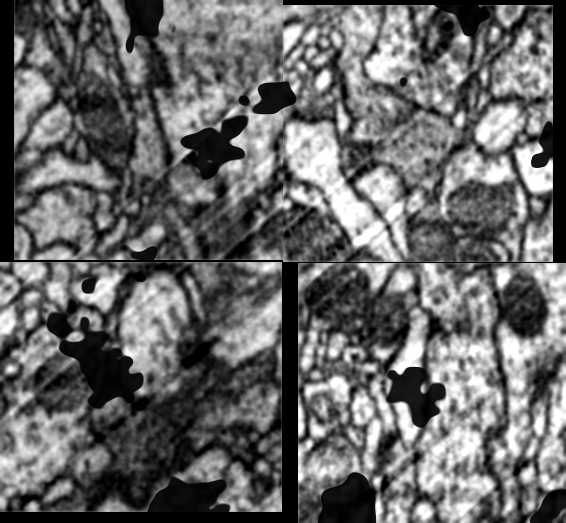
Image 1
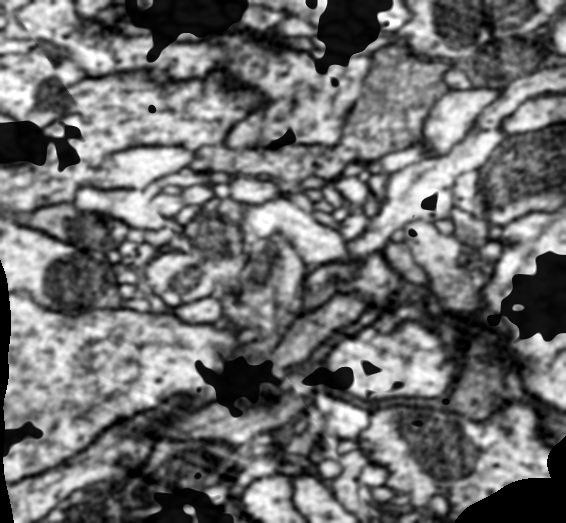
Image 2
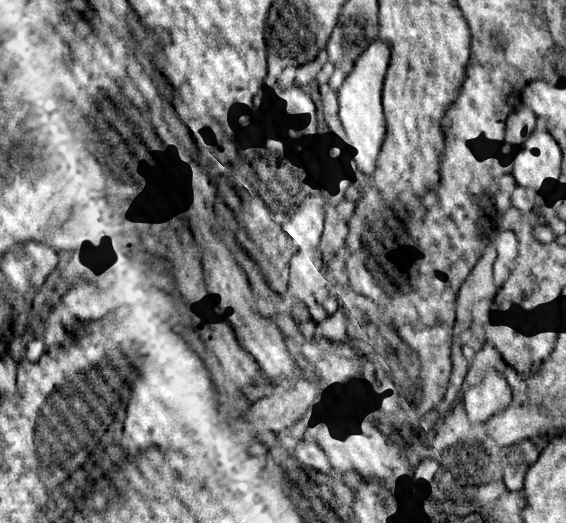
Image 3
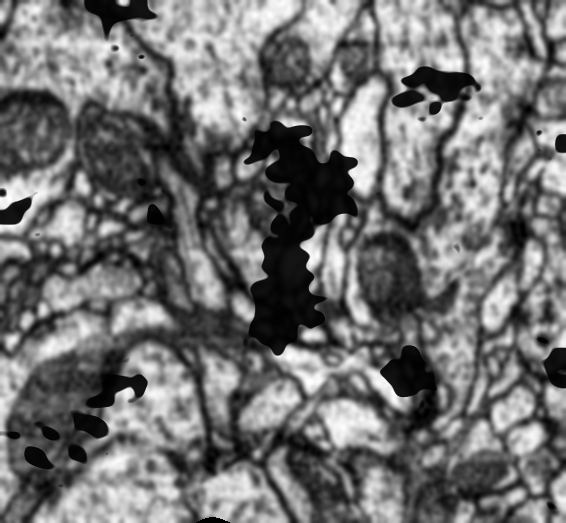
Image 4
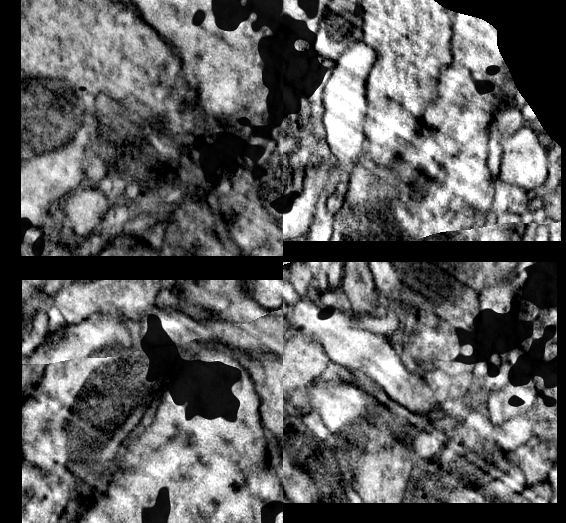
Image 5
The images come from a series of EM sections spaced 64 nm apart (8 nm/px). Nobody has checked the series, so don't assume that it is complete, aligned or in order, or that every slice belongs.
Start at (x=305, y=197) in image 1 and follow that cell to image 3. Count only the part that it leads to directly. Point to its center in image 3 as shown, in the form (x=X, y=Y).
(x=312, y=455)

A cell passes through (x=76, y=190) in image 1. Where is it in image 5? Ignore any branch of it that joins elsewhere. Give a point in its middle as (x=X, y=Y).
(x=85, y=209)

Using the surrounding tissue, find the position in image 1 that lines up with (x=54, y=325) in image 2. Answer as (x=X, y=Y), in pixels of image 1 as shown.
(x=274, y=26)

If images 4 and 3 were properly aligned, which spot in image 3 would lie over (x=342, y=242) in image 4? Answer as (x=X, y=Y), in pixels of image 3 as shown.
(x=342, y=211)

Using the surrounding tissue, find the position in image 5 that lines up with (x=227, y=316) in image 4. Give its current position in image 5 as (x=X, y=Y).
(x=282, y=319)

